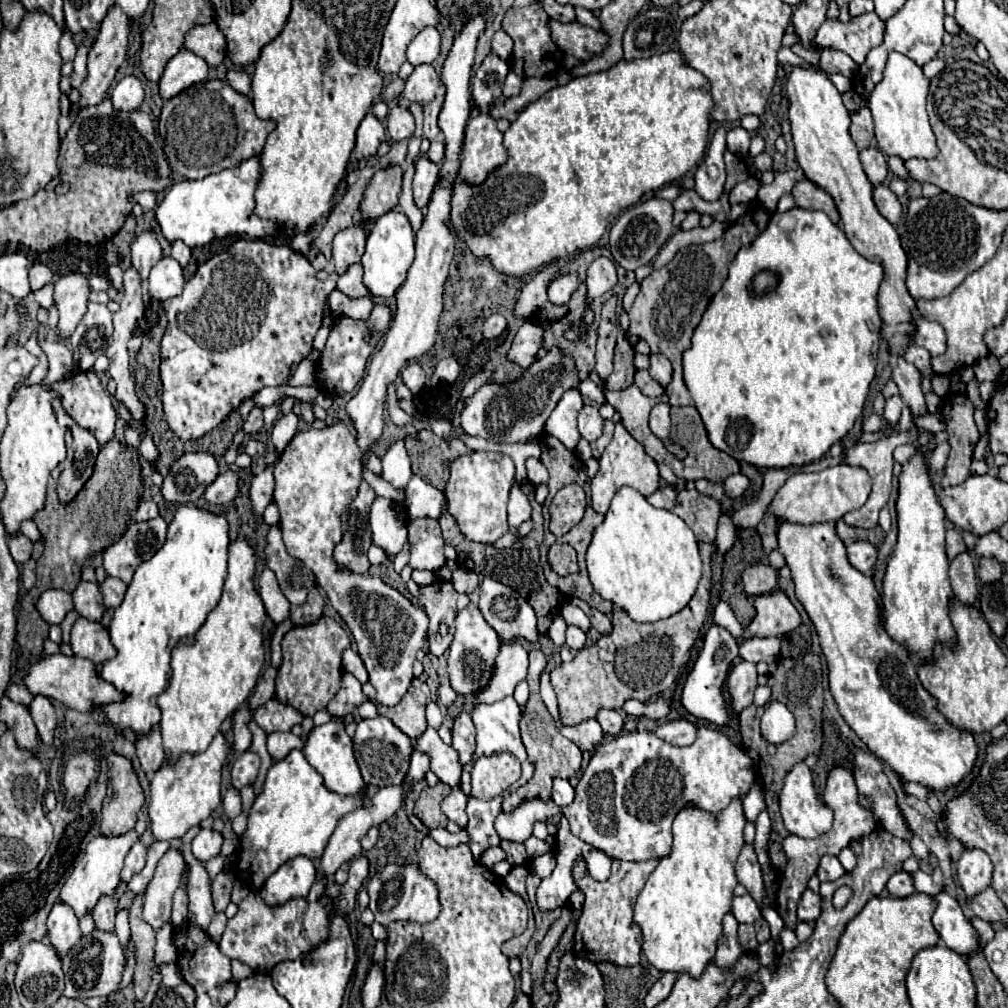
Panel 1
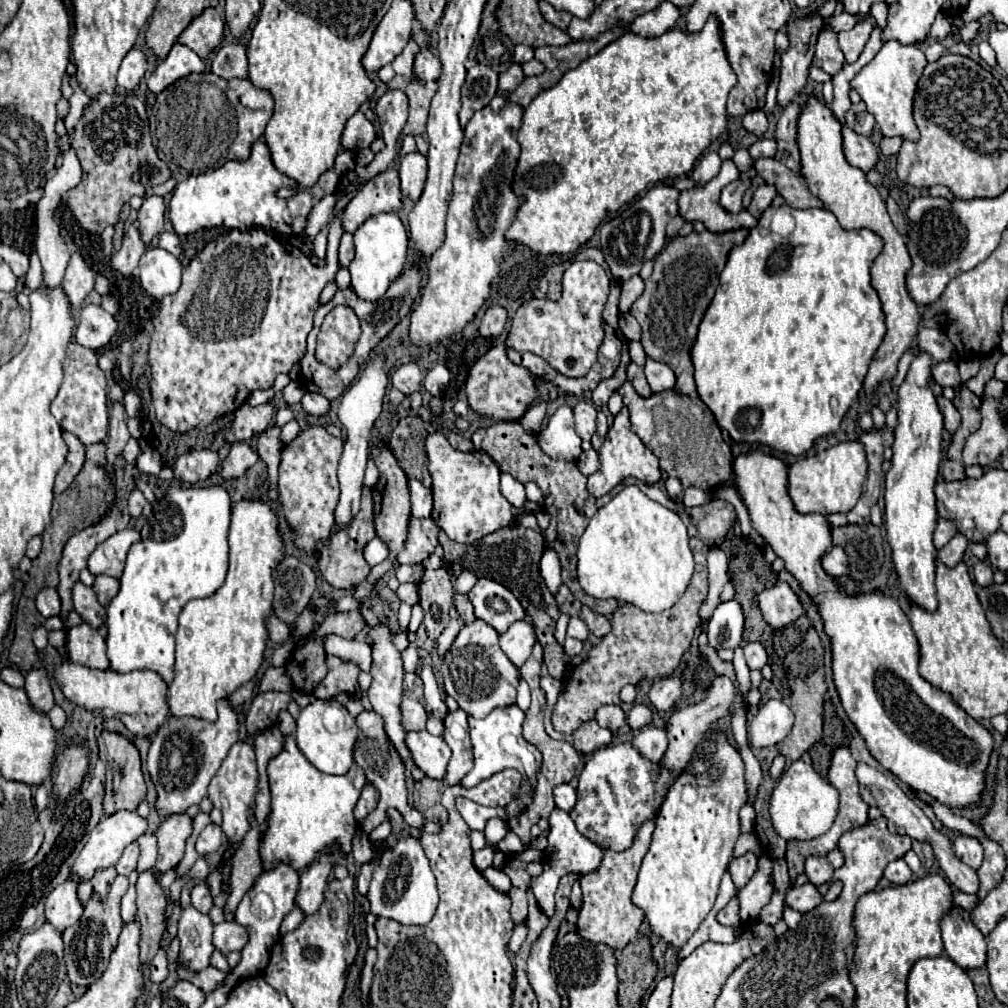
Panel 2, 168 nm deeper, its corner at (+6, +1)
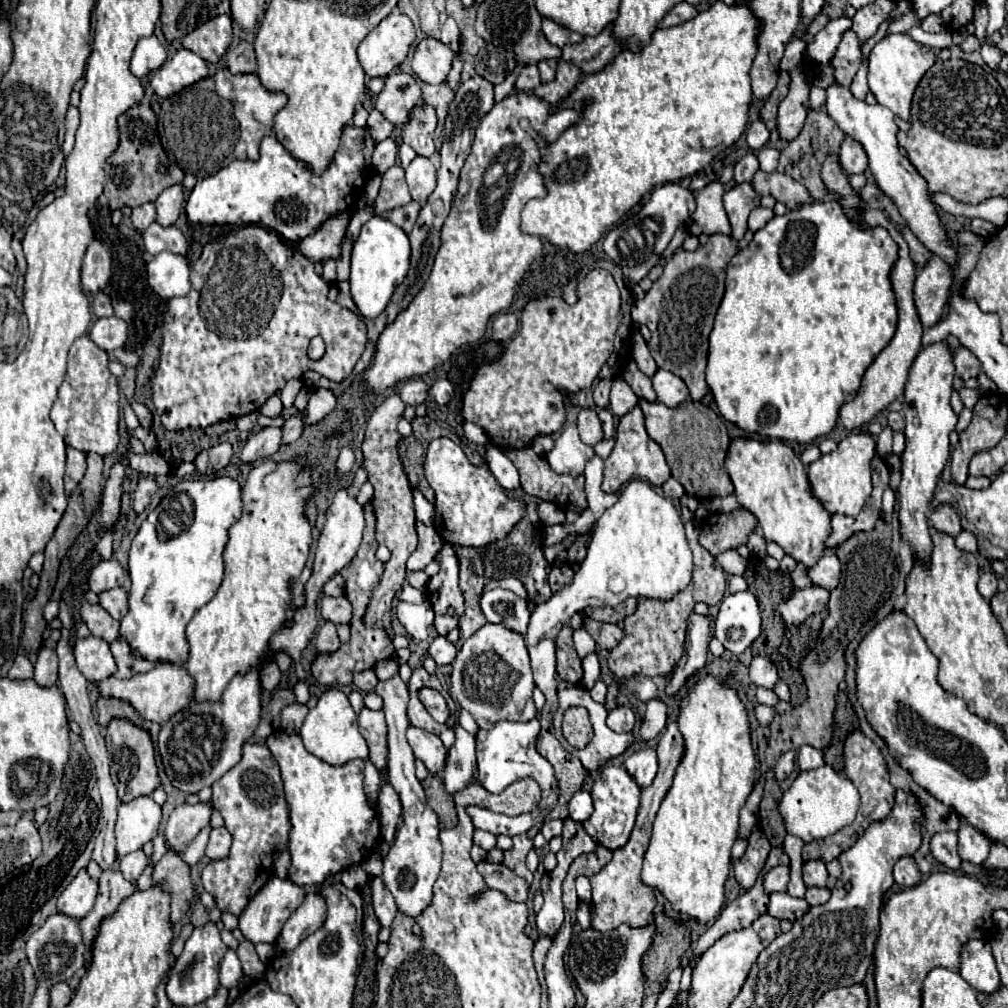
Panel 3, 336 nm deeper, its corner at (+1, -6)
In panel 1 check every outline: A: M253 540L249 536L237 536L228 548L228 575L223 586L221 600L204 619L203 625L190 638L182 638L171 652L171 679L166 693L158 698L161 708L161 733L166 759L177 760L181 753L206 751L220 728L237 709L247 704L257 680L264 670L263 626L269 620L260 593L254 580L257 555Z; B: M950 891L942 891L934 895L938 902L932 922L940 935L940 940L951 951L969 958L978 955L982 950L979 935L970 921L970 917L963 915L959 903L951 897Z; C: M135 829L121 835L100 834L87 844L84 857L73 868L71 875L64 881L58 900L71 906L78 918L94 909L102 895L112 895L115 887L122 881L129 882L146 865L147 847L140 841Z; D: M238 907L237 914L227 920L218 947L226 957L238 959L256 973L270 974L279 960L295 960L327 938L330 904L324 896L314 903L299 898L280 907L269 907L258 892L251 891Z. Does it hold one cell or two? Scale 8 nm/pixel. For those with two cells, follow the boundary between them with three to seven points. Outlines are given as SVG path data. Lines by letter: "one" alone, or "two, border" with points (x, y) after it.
A: one
B: one
C: two, border (138, 840), (126, 852), (119, 874), (122, 879)
D: one

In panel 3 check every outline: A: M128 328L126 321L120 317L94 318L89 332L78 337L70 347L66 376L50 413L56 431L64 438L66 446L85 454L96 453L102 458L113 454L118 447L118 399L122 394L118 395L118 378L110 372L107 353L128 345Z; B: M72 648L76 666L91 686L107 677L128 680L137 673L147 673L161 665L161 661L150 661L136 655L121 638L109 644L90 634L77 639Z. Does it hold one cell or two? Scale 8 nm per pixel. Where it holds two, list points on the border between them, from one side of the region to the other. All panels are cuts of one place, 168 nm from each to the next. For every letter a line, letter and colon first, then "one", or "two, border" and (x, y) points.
A: two, border (88, 333), (89, 338), (107, 352)
B: two, border (109, 644), (108, 646), (116, 666), (113, 677)

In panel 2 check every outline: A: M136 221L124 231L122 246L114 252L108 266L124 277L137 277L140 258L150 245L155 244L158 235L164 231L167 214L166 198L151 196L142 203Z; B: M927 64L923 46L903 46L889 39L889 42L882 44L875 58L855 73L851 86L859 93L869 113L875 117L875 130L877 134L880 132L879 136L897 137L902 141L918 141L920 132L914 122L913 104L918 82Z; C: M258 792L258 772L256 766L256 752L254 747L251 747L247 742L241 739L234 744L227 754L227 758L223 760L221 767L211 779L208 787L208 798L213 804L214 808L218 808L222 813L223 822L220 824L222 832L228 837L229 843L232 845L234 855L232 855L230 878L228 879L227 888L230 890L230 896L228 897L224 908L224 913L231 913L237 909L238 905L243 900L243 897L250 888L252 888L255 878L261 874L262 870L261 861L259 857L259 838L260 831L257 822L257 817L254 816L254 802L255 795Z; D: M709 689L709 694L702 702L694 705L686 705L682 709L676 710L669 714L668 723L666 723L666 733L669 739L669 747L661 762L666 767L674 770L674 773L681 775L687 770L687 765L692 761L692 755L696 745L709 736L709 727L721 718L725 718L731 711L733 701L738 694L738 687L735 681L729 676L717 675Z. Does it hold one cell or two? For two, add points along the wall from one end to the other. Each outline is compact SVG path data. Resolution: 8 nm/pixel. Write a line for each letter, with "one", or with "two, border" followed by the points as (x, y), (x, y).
A: two, border (137, 221), (139, 237), (147, 247)
B: one
C: two, border (253, 815), (247, 819), (248, 828), (235, 851)
D: one

